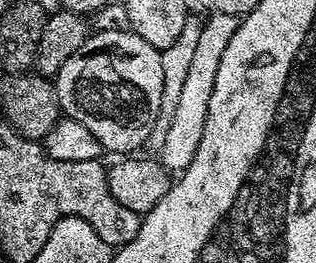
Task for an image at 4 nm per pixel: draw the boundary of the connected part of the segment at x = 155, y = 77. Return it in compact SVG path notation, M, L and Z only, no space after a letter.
M119 30L94 31L59 66L55 77L55 87L57 90L57 101L62 113L68 119L75 122L83 122L91 134L101 143L102 149L106 153L113 154L133 154L136 148L145 148L149 143L149 135L152 127L155 126L157 115L160 110L160 98L163 95L163 71L160 61L161 53L155 46L149 45L136 33L120 32Z

